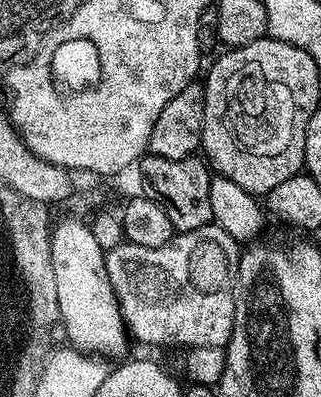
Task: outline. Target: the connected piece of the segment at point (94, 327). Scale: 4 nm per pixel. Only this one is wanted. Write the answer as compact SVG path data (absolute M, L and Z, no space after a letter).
M84 220L62 221L53 226L51 235L51 259L56 275L57 298L61 328L66 328L66 337L71 346L83 353L97 355L102 359L127 356L128 330L116 291L108 279L106 255L96 243L96 235L87 233Z

